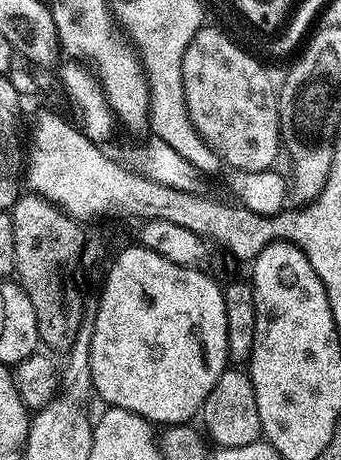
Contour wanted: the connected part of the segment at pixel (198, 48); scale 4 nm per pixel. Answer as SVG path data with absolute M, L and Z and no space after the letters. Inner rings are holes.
M200 29L186 48L186 56L182 60L182 80L192 123L225 167L232 170L271 170L277 165L276 157L281 157L282 142L276 137L272 91L265 88L263 75L257 72L255 63L240 54L235 46L229 45L220 34L205 33Z

